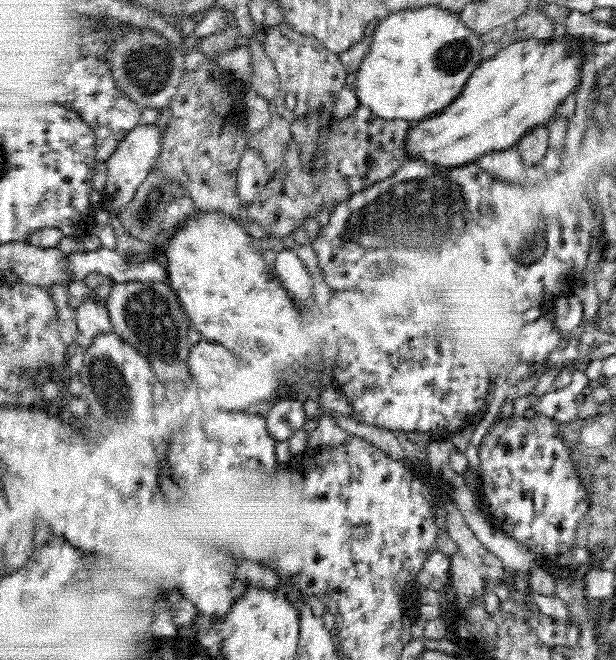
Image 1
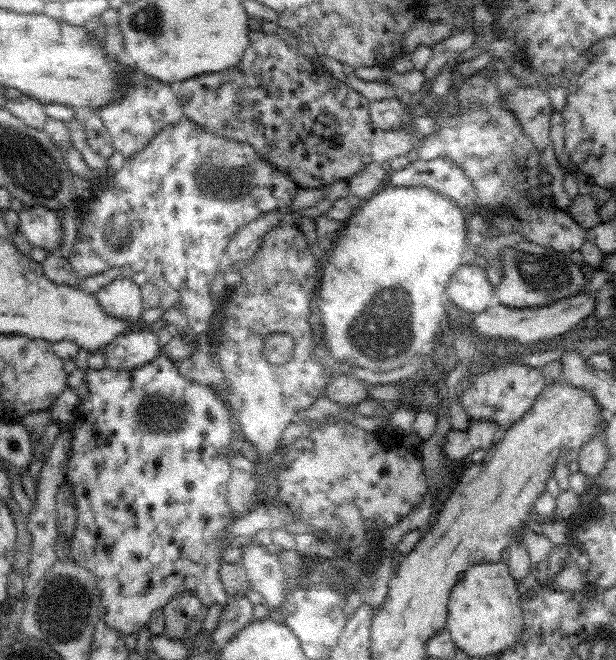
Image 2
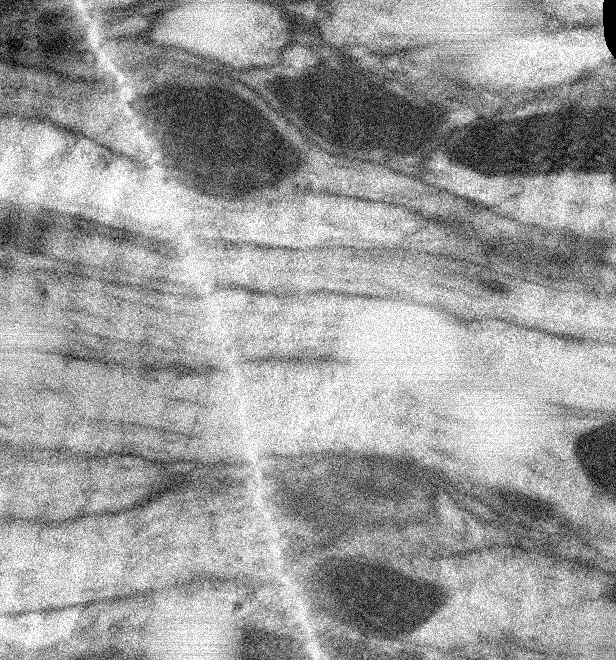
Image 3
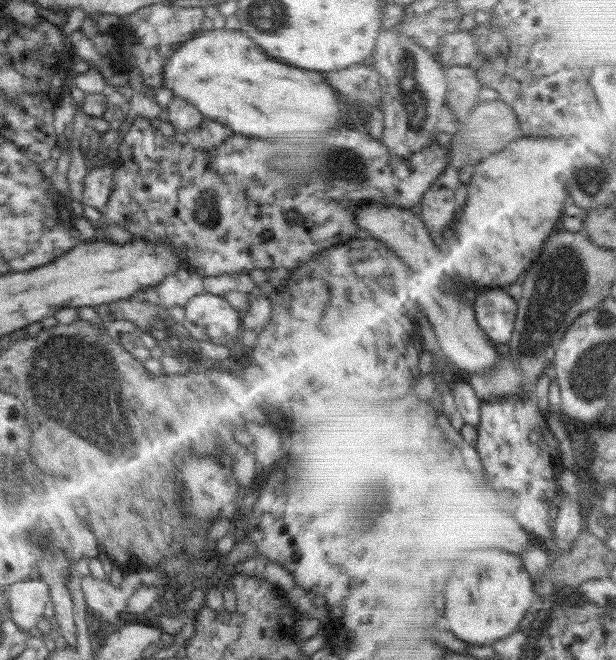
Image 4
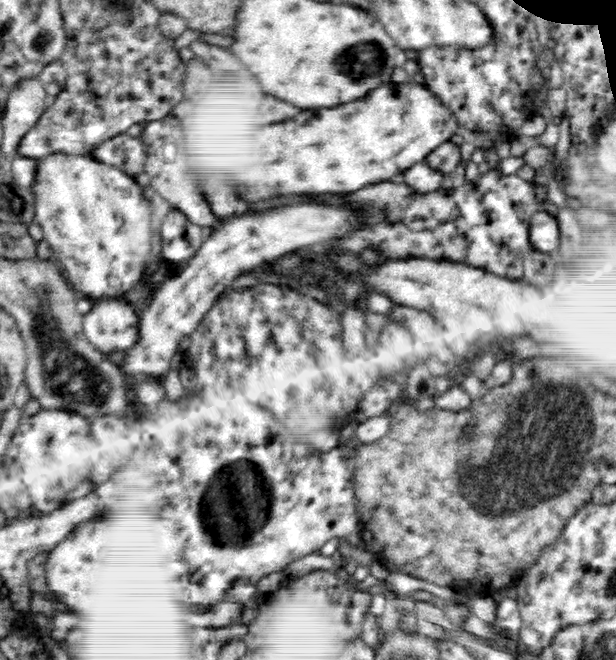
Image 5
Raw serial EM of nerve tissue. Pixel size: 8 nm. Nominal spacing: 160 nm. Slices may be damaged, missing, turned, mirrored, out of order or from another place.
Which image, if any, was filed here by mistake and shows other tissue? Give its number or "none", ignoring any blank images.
3

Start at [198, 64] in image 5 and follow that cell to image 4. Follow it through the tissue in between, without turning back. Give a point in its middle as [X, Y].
[456, 49]

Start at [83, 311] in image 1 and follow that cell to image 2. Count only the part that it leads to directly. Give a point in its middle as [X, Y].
[482, 140]

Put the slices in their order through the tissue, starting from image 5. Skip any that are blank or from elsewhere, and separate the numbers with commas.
5, 4, 1, 2

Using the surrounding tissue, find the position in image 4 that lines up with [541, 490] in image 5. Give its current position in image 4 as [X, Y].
[68, 423]

